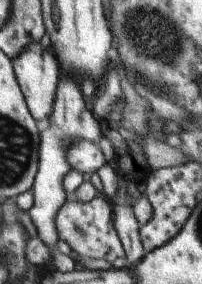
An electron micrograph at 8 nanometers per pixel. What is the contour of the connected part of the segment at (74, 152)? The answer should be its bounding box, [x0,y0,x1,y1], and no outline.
[67,139,107,173]

